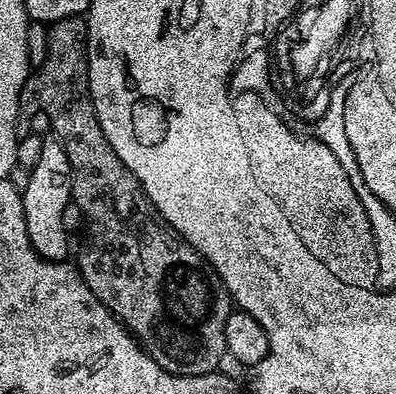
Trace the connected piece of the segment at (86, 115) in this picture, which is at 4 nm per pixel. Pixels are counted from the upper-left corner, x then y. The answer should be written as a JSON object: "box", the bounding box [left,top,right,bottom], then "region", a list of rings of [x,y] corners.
{"box":[20,17,234,376],"region":[[[81,17],[58,20],[48,30],[46,62],[29,75],[20,95],[21,105],[41,108],[52,123],[51,135],[62,142],[72,167],[72,204],[79,208],[83,223],[88,223],[88,237],[80,252],[78,271],[86,286],[108,307],[108,311],[138,338],[149,356],[175,376],[201,376],[215,372],[226,346],[226,318],[234,310],[232,297],[224,289],[208,263],[186,241],[173,234],[160,219],[138,178],[114,154],[114,146],[102,134],[94,102],[88,89],[88,50],[86,24]]]}

